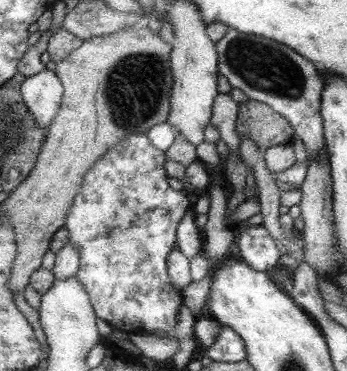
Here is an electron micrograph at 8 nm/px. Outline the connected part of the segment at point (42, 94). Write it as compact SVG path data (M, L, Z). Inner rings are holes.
M44 68L39 73L26 78L21 87L24 102L28 110L36 117L36 123L42 129L50 128L59 116L65 87L55 69Z

